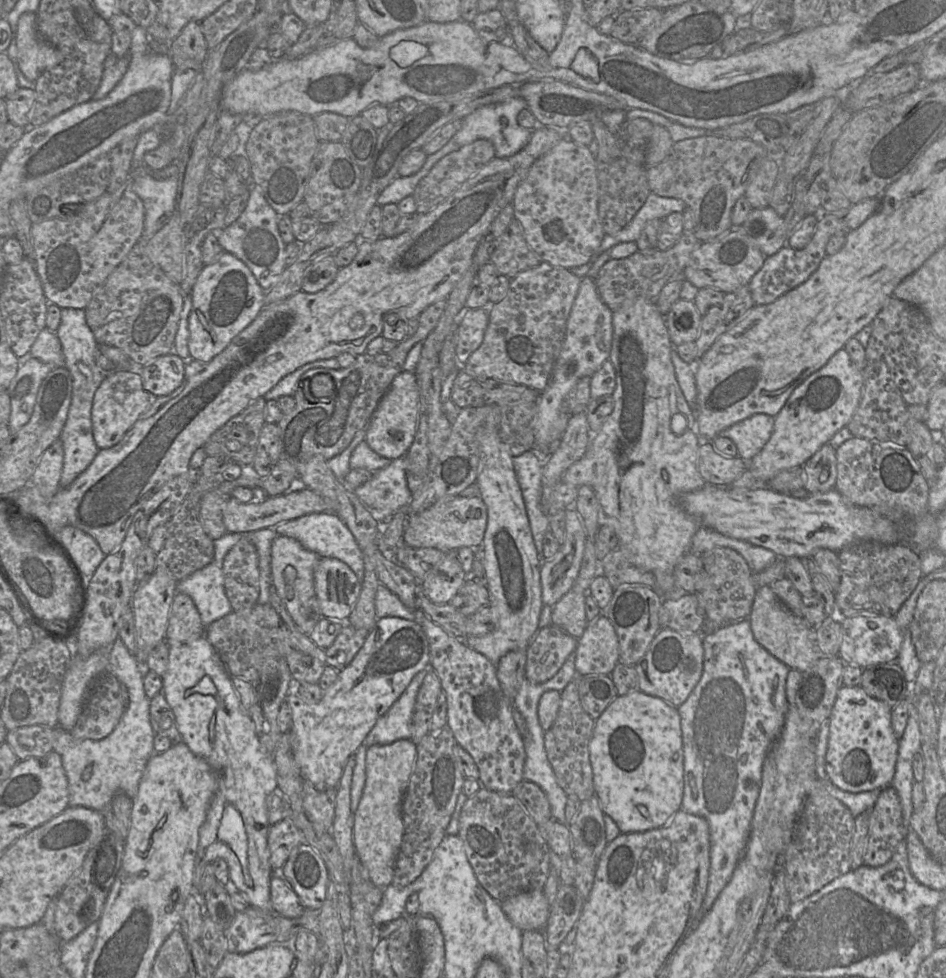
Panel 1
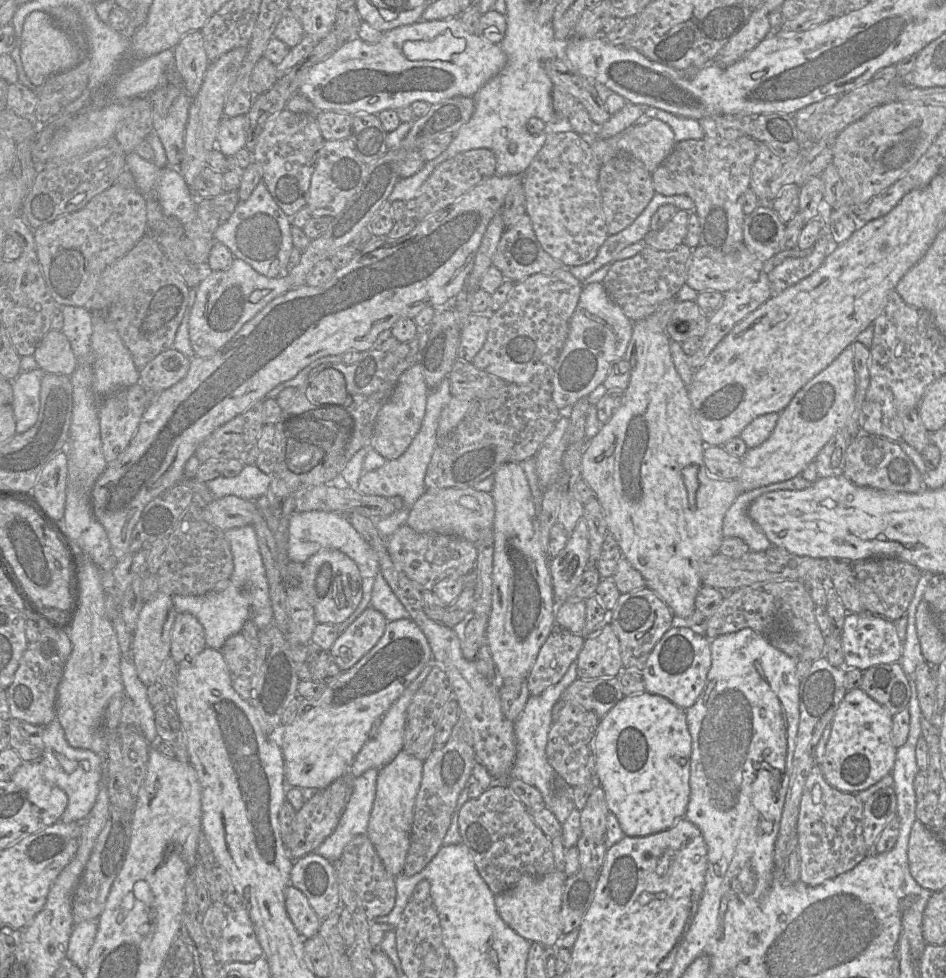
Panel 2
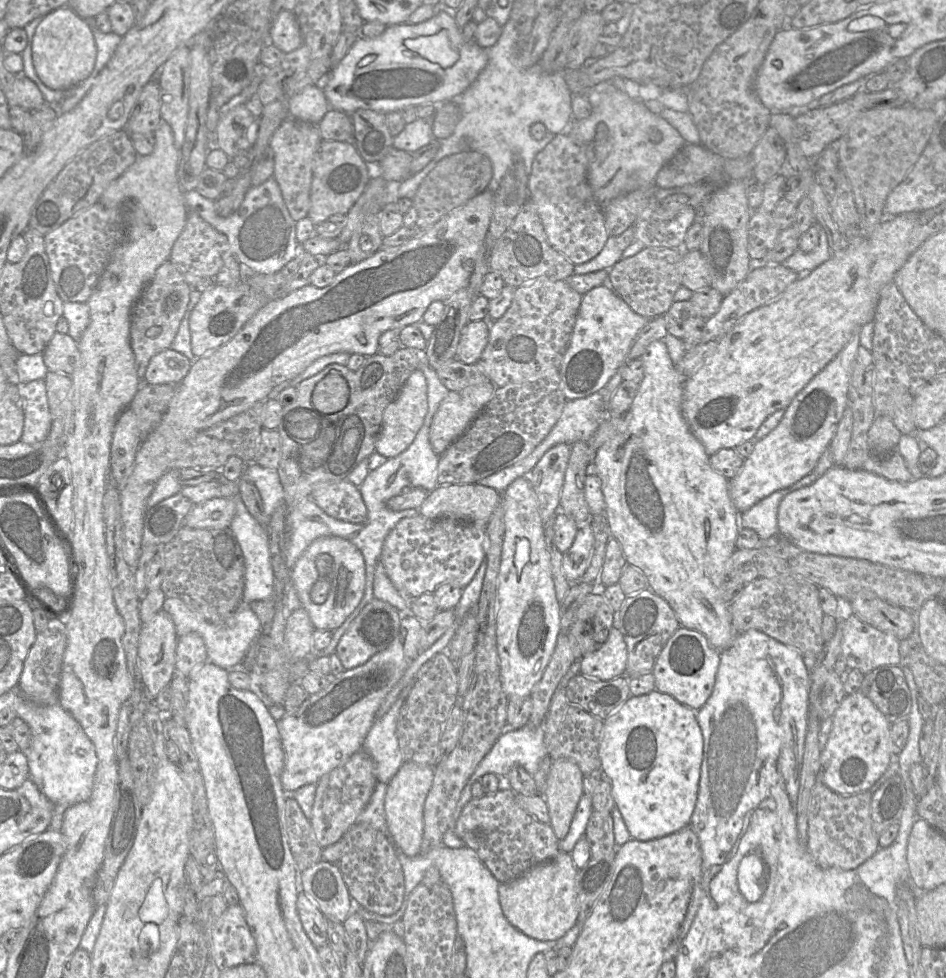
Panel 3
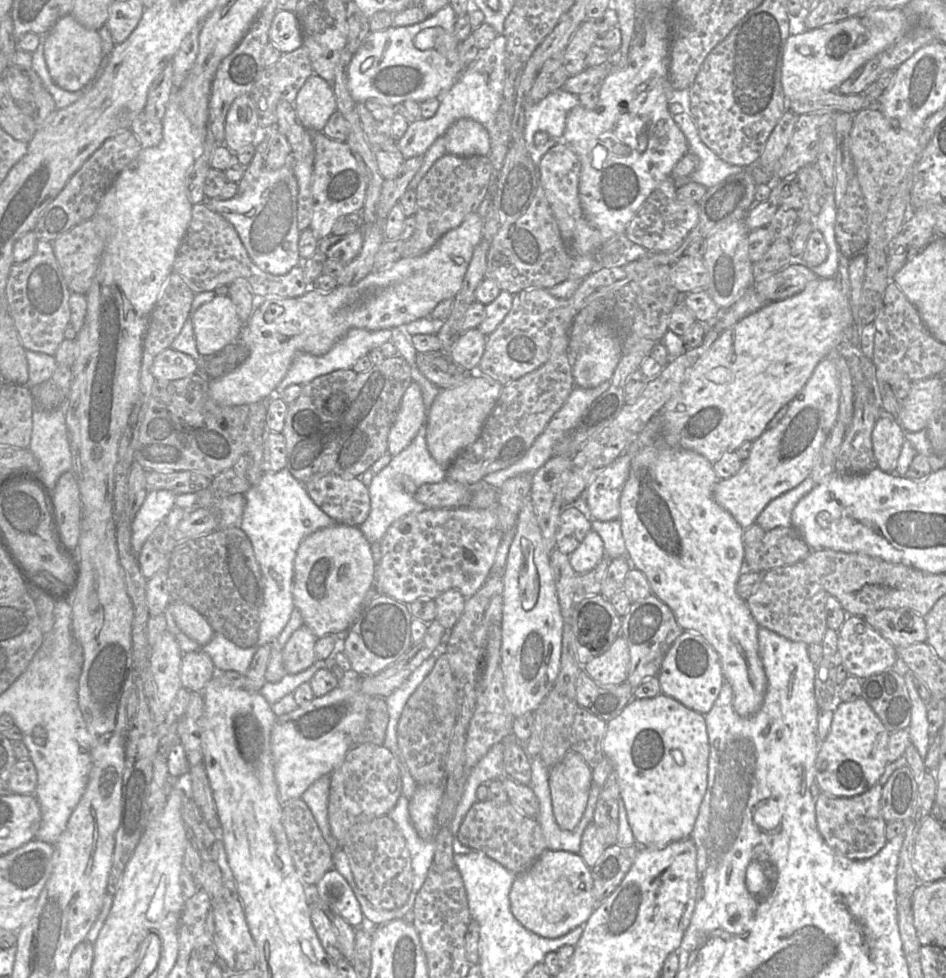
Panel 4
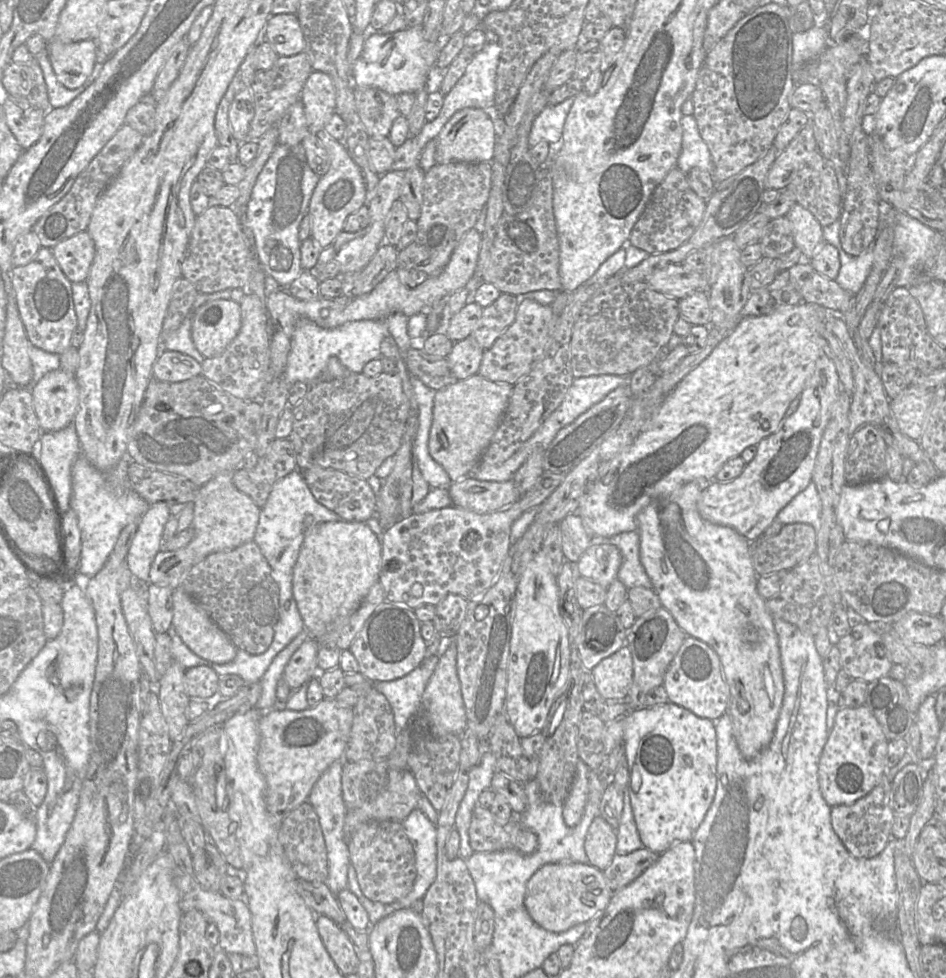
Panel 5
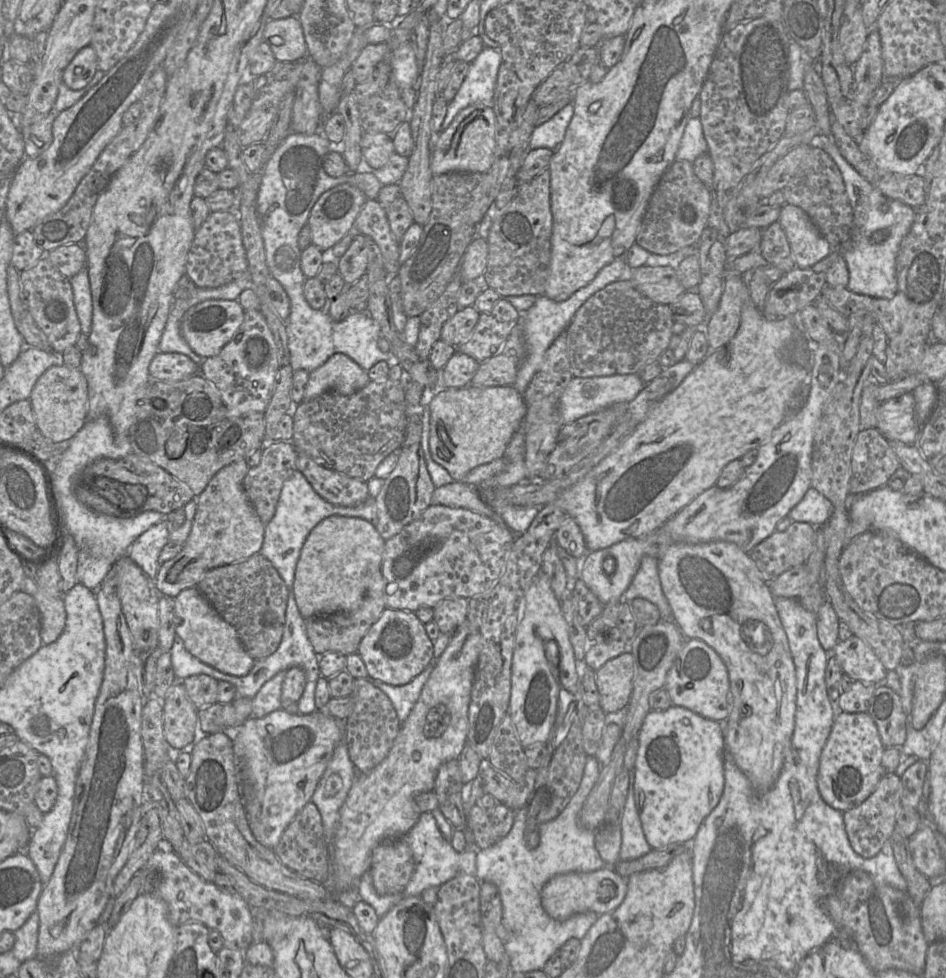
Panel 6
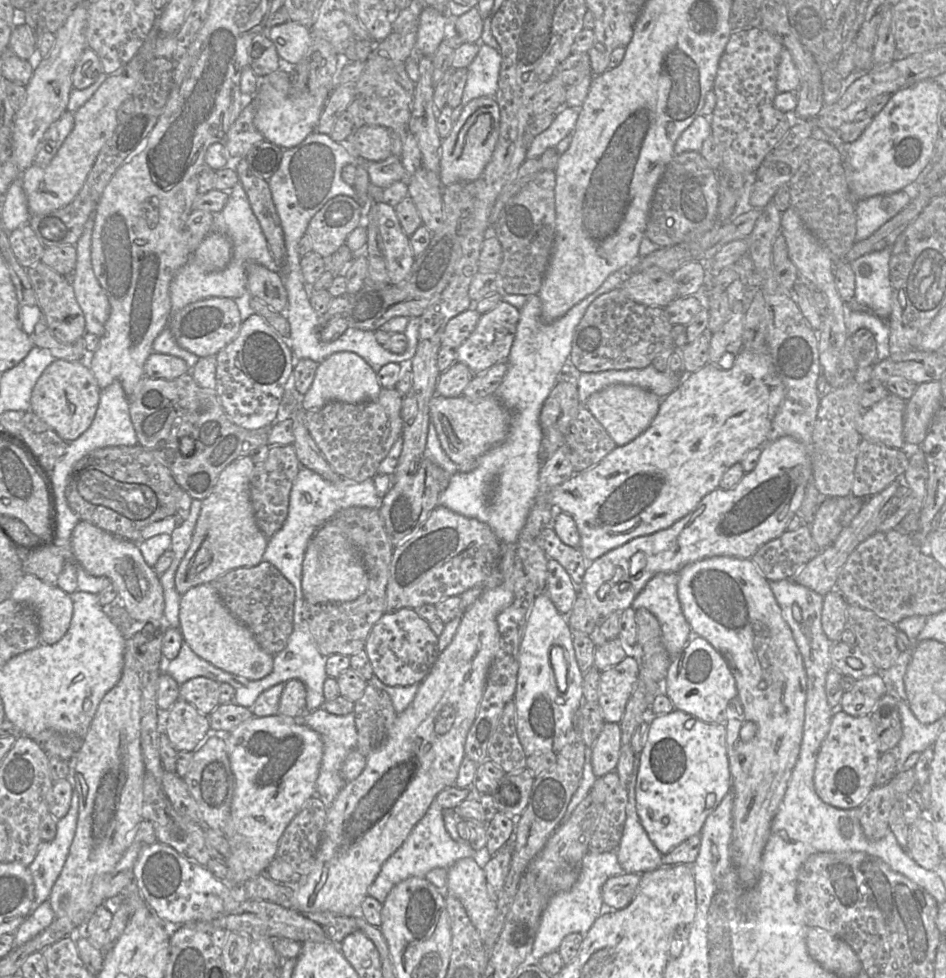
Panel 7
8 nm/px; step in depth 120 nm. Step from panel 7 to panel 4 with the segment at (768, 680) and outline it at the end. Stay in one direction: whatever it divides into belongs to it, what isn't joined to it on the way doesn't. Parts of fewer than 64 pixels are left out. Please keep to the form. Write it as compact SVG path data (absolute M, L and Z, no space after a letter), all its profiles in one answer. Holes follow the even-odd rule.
M654 416L649 421L645 429L639 434L638 439L628 447L627 452L632 457L631 471L621 492L620 516L618 518L621 524L627 558L633 568L639 570L645 575L650 584L652 594L654 594L670 608L678 625L684 631L700 634L717 652L725 681L731 685L733 690L733 708L735 712L742 717L751 716L758 712L763 704L767 689L767 677L758 651L759 625L753 618L746 604L746 600L743 600L736 591L738 578L745 568L745 544L743 542L744 529L734 519L734 517L722 508L714 499L714 486L719 480L713 469L713 463L694 451L671 448L663 445L660 440L660 418L658 416Z

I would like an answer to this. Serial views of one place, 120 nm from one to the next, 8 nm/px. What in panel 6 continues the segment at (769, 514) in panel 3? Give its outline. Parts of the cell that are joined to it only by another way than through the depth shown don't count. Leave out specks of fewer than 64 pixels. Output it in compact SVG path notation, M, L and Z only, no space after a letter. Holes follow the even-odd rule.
M811 486L802 500L789 511L788 517L796 522L821 527L828 521L832 510L831 501Z

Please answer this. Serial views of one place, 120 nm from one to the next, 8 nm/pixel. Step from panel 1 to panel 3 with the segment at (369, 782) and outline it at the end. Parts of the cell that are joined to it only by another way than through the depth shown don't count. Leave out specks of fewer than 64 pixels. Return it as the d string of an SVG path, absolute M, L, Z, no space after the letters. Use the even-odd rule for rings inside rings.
M405 761L387 784L384 809L388 834L395 847L409 857L414 857L420 853L424 828L424 804L433 779L434 768Z

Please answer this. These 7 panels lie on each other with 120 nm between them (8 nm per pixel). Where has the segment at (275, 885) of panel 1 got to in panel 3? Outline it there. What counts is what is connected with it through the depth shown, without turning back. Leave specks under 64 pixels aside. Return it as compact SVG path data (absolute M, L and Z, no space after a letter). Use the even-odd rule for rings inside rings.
M304 891L298 893L296 907L303 929L313 945L316 948L328 945L327 919Z

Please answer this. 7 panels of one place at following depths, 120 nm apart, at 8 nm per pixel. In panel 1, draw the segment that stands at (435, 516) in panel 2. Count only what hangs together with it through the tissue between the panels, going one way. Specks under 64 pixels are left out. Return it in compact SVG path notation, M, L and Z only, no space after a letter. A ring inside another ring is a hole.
M456 495L441 499L416 514L408 515L403 542L410 547L432 547L444 552L454 552L461 547L479 548L487 526L487 507L480 496Z

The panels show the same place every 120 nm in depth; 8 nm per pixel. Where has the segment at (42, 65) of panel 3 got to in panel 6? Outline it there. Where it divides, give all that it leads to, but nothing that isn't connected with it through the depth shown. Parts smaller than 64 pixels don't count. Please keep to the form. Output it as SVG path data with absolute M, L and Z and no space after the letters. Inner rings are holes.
M87 45L81 48L63 71L62 80L72 90L84 88L98 69L94 48Z

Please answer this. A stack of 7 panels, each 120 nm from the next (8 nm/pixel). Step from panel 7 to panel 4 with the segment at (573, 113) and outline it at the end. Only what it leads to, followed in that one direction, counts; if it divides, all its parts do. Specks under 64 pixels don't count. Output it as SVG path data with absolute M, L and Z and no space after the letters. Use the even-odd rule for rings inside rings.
M561 88L526 108L524 140L537 168L547 151L563 140L567 115L579 104L578 95ZM538 131L547 132L550 136L550 140L540 146L534 143L534 135Z

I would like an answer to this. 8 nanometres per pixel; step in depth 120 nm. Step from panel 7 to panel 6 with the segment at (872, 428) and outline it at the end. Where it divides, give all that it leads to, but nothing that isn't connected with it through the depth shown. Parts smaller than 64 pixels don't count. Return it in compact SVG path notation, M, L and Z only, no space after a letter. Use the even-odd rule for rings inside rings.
M911 392L882 403L877 411L877 427L889 441L916 444L921 426L915 418L915 400Z

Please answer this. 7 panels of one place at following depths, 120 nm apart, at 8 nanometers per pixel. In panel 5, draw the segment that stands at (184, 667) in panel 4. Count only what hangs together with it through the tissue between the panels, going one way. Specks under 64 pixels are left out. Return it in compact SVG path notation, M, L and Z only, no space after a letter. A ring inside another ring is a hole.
M206 665L185 669L184 683L190 698L219 696L219 675Z

